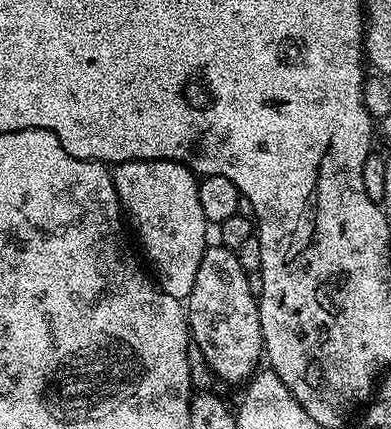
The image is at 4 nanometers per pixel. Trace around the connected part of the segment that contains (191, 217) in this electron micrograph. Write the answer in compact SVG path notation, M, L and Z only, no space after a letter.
M124 161L112 169L112 182L118 191L118 199L127 224L136 232L144 253L148 256L147 264L152 264L154 280L166 295L187 302L190 291L194 291L194 279L198 279L198 267L202 267L202 255L209 248L208 232L210 226L206 215L202 215L202 203L198 203L197 174L181 161Z

